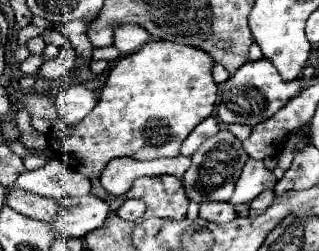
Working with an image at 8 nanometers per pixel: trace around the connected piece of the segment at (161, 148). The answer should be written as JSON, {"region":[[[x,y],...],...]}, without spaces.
{"region":[[[148,41],[144,47],[140,47],[136,53],[130,53],[130,55],[124,55],[108,73],[108,79],[106,79],[106,85],[102,87],[100,91],[100,99],[96,103],[96,107],[80,121],[80,125],[76,127],[66,127],[66,125],[58,125],[58,117],[56,117],[56,103],[52,101],[52,97],[46,97],[46,95],[38,95],[38,93],[30,93],[26,97],[26,111],[32,109],[32,117],[42,117],[42,119],[48,119],[52,123],[52,135],[58,135],[58,141],[52,141],[50,143],[50,149],[52,153],[62,153],[62,155],[68,155],[72,159],[62,159],[70,169],[74,171],[80,171],[82,175],[86,175],[88,179],[94,181],[94,185],[98,187],[98,175],[100,171],[104,169],[104,165],[112,159],[112,157],[134,157],[134,159],[158,159],[158,157],[176,157],[180,155],[180,145],[182,141],[188,137],[188,133],[200,123],[204,121],[206,117],[212,115],[214,111],[214,105],[216,105],[216,97],[218,97],[218,87],[212,79],[212,67],[214,67],[214,61],[200,49],[192,49],[190,45],[176,45],[176,43],[170,43],[170,41]]]}

